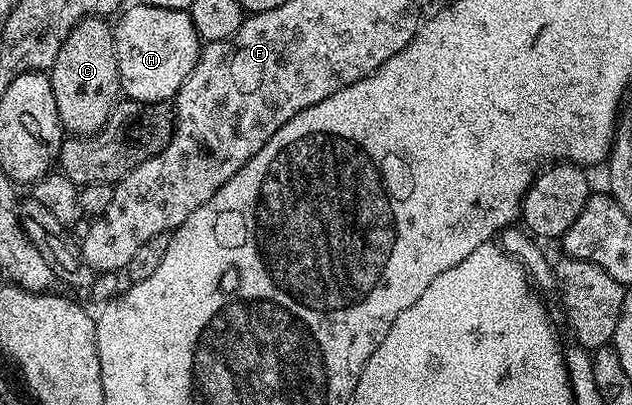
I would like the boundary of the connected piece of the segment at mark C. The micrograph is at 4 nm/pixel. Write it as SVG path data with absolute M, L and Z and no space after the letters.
M87 16L65 38L57 62L49 70L53 98L57 98L57 114L64 133L71 136L93 136L102 132L109 114L121 99L119 67L115 49L115 33L106 19Z

